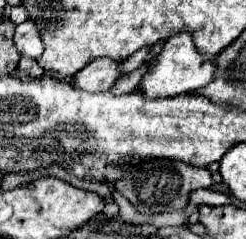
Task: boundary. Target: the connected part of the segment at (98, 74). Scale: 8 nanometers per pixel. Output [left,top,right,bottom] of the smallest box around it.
[73,57,123,93]

